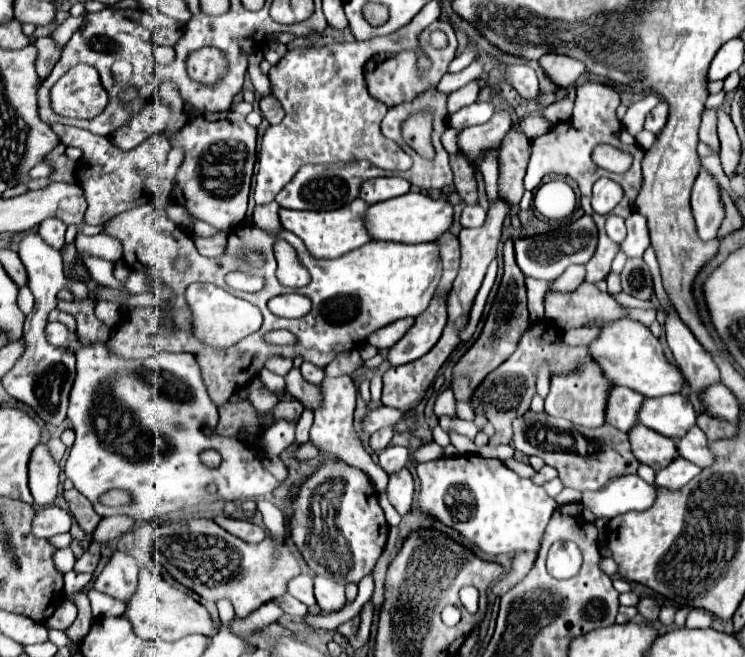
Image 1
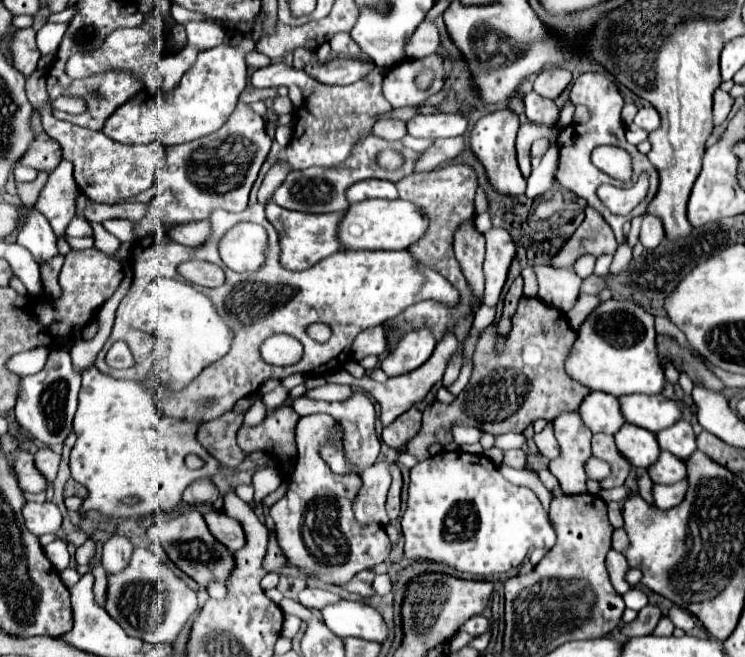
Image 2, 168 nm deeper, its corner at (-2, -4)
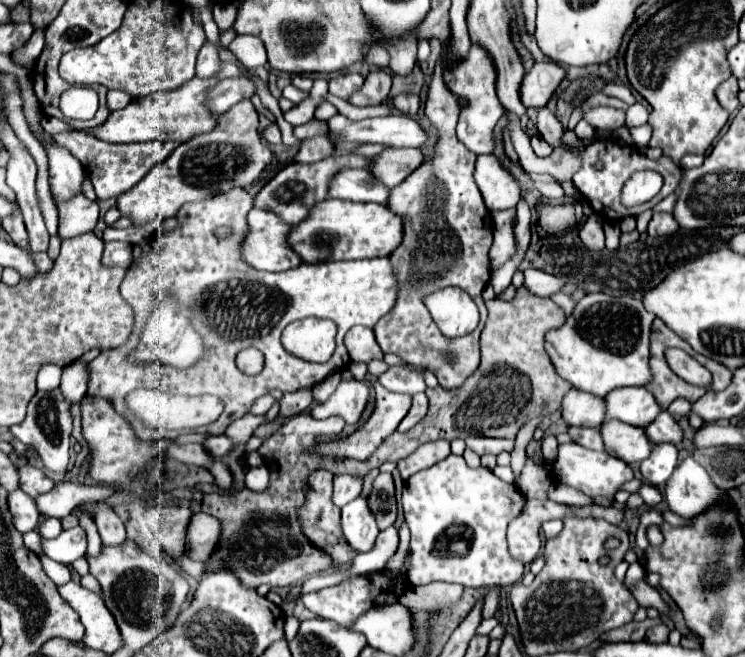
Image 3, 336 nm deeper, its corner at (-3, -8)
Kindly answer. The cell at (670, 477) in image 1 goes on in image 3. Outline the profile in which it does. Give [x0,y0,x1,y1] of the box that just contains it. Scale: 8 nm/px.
[640,444,678,486]

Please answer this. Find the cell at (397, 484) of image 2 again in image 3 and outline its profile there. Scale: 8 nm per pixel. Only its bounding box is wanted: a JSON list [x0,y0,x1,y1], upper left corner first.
[368,474,396,530]

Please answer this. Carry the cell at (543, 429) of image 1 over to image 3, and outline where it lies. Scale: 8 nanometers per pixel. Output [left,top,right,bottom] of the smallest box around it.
[578,428,604,450]

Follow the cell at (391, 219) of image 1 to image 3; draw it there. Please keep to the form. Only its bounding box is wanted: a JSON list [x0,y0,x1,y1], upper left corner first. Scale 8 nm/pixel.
[288,198,402,264]

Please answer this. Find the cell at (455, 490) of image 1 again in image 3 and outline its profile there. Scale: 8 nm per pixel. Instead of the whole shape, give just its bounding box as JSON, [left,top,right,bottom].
[402,454,524,588]

